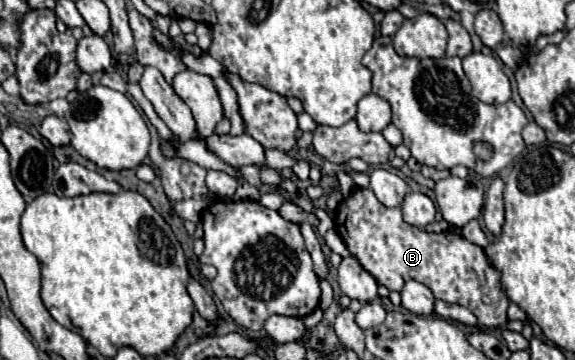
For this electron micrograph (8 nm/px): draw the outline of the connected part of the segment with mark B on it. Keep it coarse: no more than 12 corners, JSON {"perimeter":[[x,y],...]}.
{"perimeter":[[369,187],[335,231],[387,289],[415,279],[485,327],[509,299],[485,251],[427,233]]}

